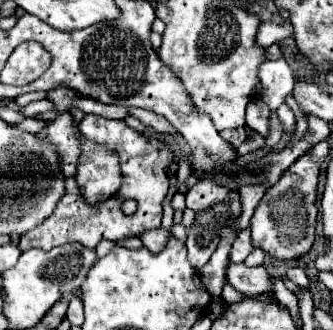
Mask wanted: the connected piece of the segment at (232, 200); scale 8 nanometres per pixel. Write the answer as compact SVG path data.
M198 180L186 194L186 206L194 212L200 212L202 208L208 208L218 202L226 202L232 212L228 225L233 227L236 219L242 213L241 198L239 193L231 191L226 186L216 184L214 180Z

